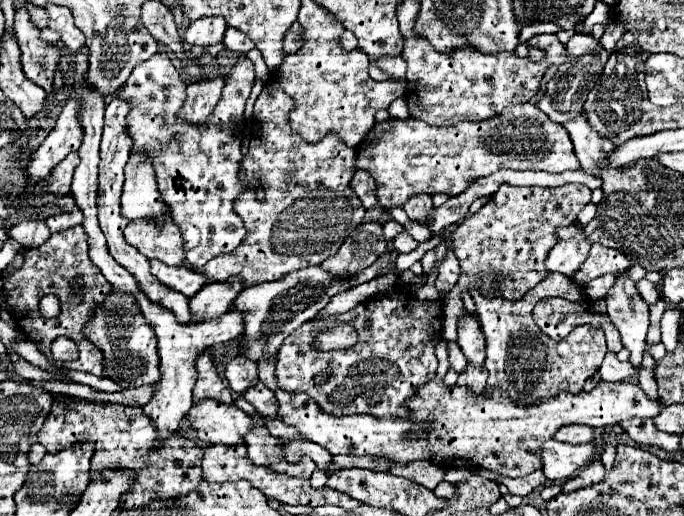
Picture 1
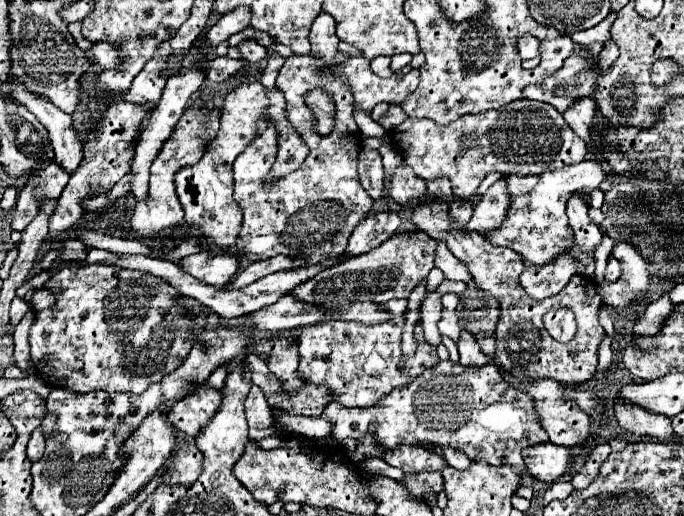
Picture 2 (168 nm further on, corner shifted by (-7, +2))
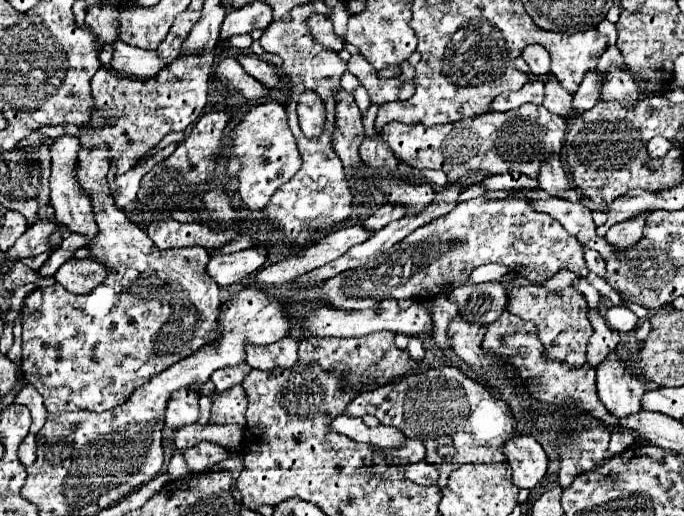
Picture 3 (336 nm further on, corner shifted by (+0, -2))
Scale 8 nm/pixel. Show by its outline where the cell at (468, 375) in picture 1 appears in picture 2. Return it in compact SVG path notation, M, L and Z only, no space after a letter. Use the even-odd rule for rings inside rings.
M461 331L457 347L459 347L459 355L461 355L461 365L463 367L479 367L479 365L491 363L491 357L487 357L481 351L477 339L473 335L469 335L467 331Z

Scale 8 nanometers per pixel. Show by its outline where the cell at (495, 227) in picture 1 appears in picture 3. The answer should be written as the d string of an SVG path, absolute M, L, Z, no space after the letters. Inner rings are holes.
M560 271L560 273L556 273L552 279L548 279L548 281L544 283L544 287L550 289L550 291L556 291L556 289L564 289L564 287L572 285L576 279L578 279L578 277L576 277L572 271Z

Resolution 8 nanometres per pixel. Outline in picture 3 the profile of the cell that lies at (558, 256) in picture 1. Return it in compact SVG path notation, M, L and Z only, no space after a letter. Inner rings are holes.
M548 155L548 159L540 165L538 181L540 181L540 189L544 189L550 195L558 195L570 189L568 177L562 167L562 159L556 159L556 155Z

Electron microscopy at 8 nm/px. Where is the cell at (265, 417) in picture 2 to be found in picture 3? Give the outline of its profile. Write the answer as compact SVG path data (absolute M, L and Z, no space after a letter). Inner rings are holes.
M242 385L230 387L228 391L212 395L212 415L210 415L210 425L246 425L244 417L246 409L246 397Z

